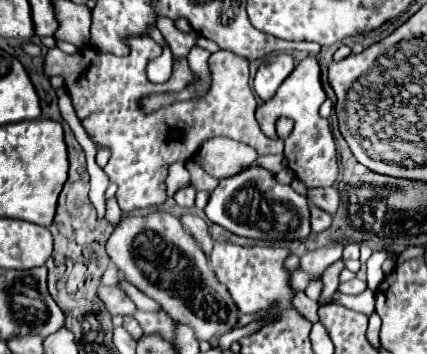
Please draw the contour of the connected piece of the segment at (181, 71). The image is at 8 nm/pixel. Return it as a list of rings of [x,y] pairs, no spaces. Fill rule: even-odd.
[[[136,35],[126,39],[126,43],[130,43],[130,54],[125,57],[118,57],[104,51],[94,51],[92,45],[86,45],[82,49],[78,49],[74,55],[68,55],[64,51],[60,51],[58,47],[48,49],[46,57],[44,57],[44,75],[46,77],[62,77],[64,87],[72,99],[72,105],[76,109],[76,115],[82,123],[82,127],[86,129],[86,133],[90,135],[90,139],[94,141],[96,149],[108,149],[110,151],[110,161],[104,167],[106,175],[110,177],[110,181],[118,183],[118,205],[124,213],[130,213],[134,209],[150,209],[150,207],[160,207],[162,203],[166,203],[168,195],[166,195],[166,177],[168,177],[168,169],[172,163],[190,163],[198,151],[198,147],[210,139],[210,137],[230,137],[236,141],[242,141],[250,147],[254,147],[258,151],[258,155],[280,155],[284,151],[284,143],[282,141],[272,141],[268,139],[254,119],[254,111],[258,104],[255,94],[249,84],[250,63],[248,59],[242,59],[240,55],[234,55],[230,51],[216,51],[210,55],[210,91],[206,91],[206,95],[202,95],[202,99],[188,99],[188,101],[180,101],[174,103],[168,109],[162,109],[154,115],[144,115],[138,107],[138,99],[142,95],[148,93],[158,93],[158,91],[182,91],[184,87],[188,87],[190,83],[194,83],[194,73],[190,71],[186,57],[182,59],[174,59],[174,67],[172,67],[172,77],[168,79],[168,83],[162,85],[152,85],[146,79],[146,65],[150,59],[158,57],[162,53],[162,47],[148,35]]]

